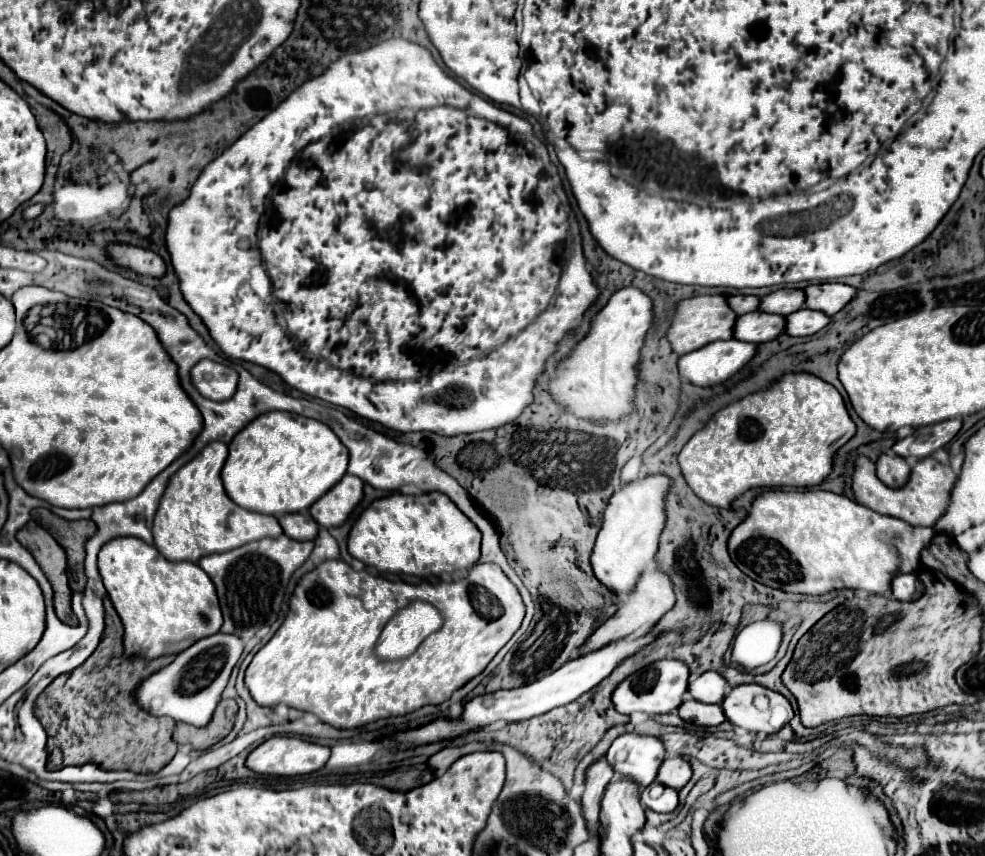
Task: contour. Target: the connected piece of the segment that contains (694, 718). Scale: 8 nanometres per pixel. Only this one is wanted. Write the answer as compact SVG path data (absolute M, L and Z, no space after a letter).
M686 698L684 704L678 708L682 720L696 724L696 726L718 726L726 720L722 706L718 704L702 704L694 698Z

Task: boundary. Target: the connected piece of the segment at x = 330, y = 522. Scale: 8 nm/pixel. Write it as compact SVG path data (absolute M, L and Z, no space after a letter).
M346 474L340 484L336 484L320 500L316 500L316 504L310 506L310 514L324 528L342 526L350 518L352 510L362 502L362 498L364 482L358 476Z

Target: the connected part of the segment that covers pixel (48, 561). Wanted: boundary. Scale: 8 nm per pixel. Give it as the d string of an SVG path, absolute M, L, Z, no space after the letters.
M30 520L16 536L24 548L36 558L48 580L52 580L54 588L54 606L56 614L60 614L60 620L66 624L76 624L78 618L72 616L72 590L68 586L68 574L66 574L66 554L62 546L34 520Z

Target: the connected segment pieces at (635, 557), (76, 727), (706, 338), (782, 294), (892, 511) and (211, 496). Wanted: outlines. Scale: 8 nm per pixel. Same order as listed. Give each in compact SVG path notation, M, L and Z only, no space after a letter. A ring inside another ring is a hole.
M658 472L646 474L640 480L624 484L616 490L604 510L602 528L592 552L592 568L598 580L612 592L622 594L632 590L646 564L658 552L658 538L666 524L666 498L672 488L672 478Z
M110 600L104 604L106 604L106 632L96 652L92 652L92 656L80 668L76 668L76 672L70 672L68 676L58 676L36 700L34 714L48 734L48 770L94 762L102 770L132 770L138 774L158 772L174 758L178 750L178 744L172 740L176 722L166 716L160 718L152 716L150 712L142 710L138 700L134 700L132 696L136 696L136 688L142 684L142 680L146 680L148 676L166 666L166 658L158 658L152 662L126 660L122 654L122 636L124 636L122 620ZM58 752L60 752L58 758L60 762L56 764L54 756Z
M696 296L696 298L682 300L678 304L672 326L668 330L668 340L672 340L672 350L682 356L682 354L694 352L710 342L730 340L730 338L734 338L736 318L738 318L738 314L728 306L728 300L724 296Z
M782 288L762 298L760 310L790 316L792 312L800 310L806 304L806 294L800 288Z
M860 456L856 460L852 488L856 492L856 500L860 504L872 508L878 514L900 518L900 520L908 522L910 526L934 526L948 510L948 498L950 498L954 482L956 482L956 474L950 466L944 466L944 464L936 462L934 458L924 458L924 460L914 462L908 484L900 490L892 490L878 480L878 476L874 472L874 464L868 458Z
M224 442L208 444L200 456L182 466L168 482L152 526L154 546L166 560L198 562L200 558L214 552L228 552L260 538L278 538L284 534L278 518L250 512L228 498L220 478L226 456L228 446Z

